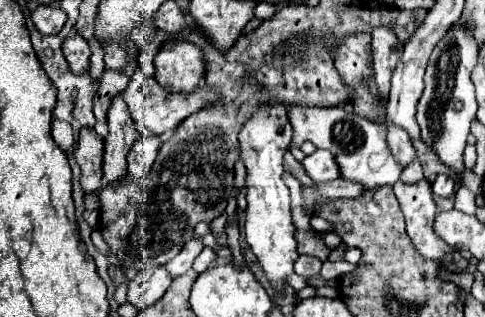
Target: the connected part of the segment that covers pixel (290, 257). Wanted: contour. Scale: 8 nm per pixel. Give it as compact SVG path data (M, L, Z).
M267 102L255 110L239 132L239 158L245 164L247 178L247 210L245 210L245 238L257 256L261 268L271 278L277 292L285 286L285 276L293 274L293 262L297 260L295 226L291 222L291 198L289 190L281 180L283 154L289 150L293 136L287 108L281 102Z

